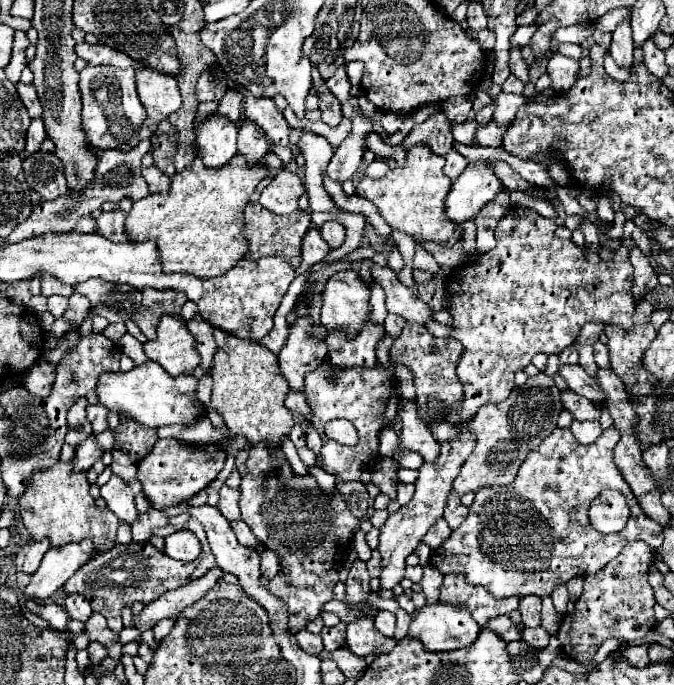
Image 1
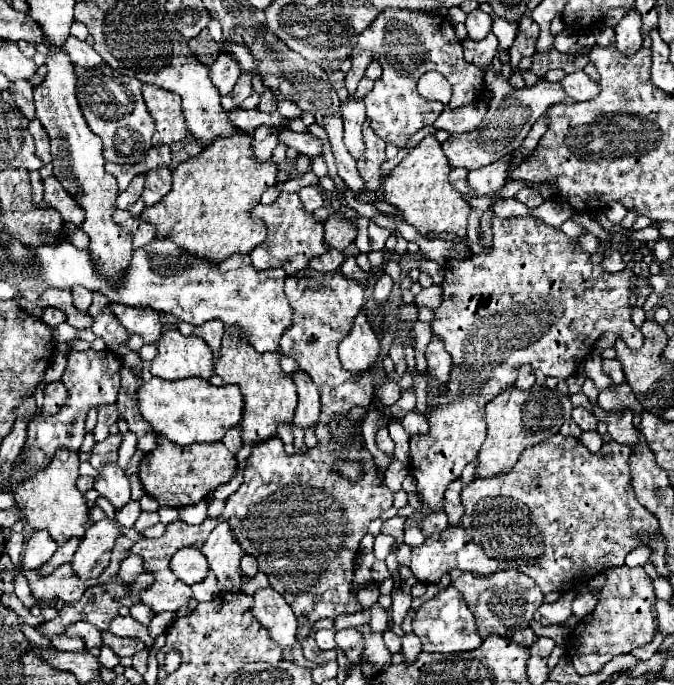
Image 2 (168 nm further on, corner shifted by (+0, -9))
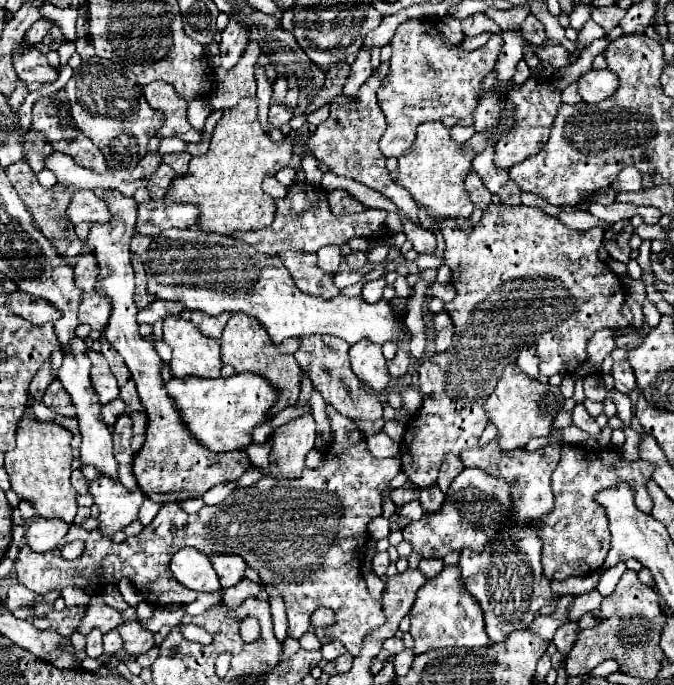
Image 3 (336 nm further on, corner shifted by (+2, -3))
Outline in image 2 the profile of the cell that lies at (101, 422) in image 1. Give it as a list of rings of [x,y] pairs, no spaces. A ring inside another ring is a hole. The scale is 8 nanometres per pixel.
[[[116,405],[98,407],[98,423],[96,423],[96,429],[94,429],[94,439],[96,441],[106,439],[110,425],[114,425],[116,421],[118,421],[118,407]]]

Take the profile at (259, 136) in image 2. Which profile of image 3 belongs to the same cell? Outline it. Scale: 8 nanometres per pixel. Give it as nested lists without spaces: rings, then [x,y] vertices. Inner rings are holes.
[[[276,101],[276,103],[270,105],[270,117],[268,117],[268,123],[270,123],[272,127],[278,127],[278,125],[290,121],[290,117],[292,117],[292,111],[286,109],[284,103]]]

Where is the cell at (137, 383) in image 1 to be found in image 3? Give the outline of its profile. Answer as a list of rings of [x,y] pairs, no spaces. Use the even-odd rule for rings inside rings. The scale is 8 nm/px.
[[[236,373],[232,377],[200,379],[172,377],[164,381],[164,389],[180,411],[180,419],[190,435],[210,451],[236,451],[252,443],[252,429],[266,421],[266,411],[276,401],[276,391],[254,373]]]

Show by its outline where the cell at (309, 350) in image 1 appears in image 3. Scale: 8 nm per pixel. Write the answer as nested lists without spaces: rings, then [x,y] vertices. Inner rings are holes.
[[[312,411],[274,429],[274,445],[270,451],[270,473],[296,477],[302,475],[304,457],[314,447],[316,423]]]

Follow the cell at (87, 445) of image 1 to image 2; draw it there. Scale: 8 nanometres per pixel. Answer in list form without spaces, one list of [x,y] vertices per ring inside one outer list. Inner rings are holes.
[[[108,435],[104,441],[96,443],[94,449],[92,449],[92,459],[90,459],[90,465],[94,469],[102,469],[106,463],[112,463],[118,459],[118,449],[122,445],[122,435]]]

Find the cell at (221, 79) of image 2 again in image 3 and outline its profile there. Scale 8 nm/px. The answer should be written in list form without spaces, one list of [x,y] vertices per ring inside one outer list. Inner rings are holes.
[[[230,19],[226,29],[222,31],[222,41],[220,41],[220,67],[222,69],[232,69],[238,59],[242,57],[246,49],[246,27],[236,21]]]

